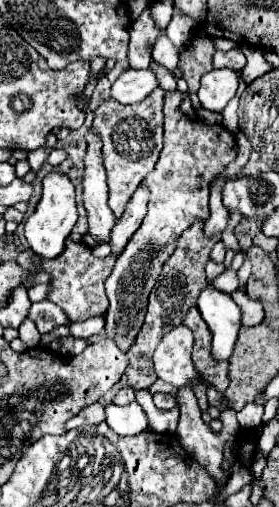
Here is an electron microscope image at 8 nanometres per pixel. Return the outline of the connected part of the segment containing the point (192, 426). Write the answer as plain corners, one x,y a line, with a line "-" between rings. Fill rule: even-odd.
184,384
178,388
178,408
180,408
180,424
176,430
176,436
180,440
180,444
184,446
184,450
194,458
200,460
200,464
204,464
204,468
208,468
208,472
212,472
212,476
216,476
218,488
226,484
226,478
222,474
222,458
224,458
224,446
226,442
236,438
238,432
238,422
236,422
236,412
233,409
225,409
225,422
223,422
222,430
214,432
200,416
200,406
196,402
196,396
192,392
192,384

